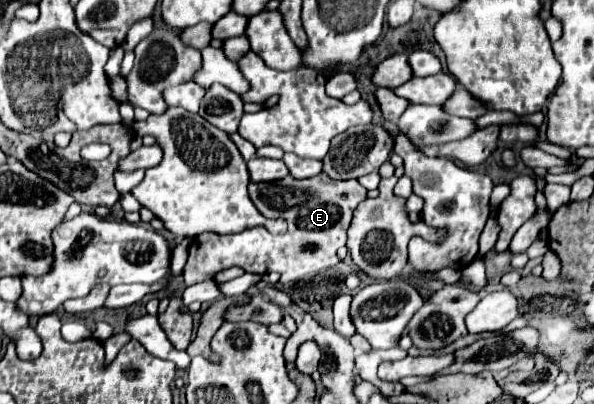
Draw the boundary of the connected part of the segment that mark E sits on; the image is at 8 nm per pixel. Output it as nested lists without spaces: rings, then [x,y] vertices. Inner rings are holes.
[[[325,173],[301,181],[287,175],[285,179],[271,183],[249,183],[249,197],[265,217],[287,219],[289,231],[285,235],[271,235],[265,227],[255,227],[235,235],[197,235],[189,245],[189,259],[183,271],[185,285],[213,279],[217,271],[233,265],[257,275],[275,271],[279,273],[279,283],[303,279],[303,275],[317,275],[319,271],[337,265],[337,249],[345,245],[353,211],[363,199],[367,199],[367,189],[355,179],[333,181]],[[305,243],[317,243],[319,249],[315,253],[303,253],[301,245]]]

